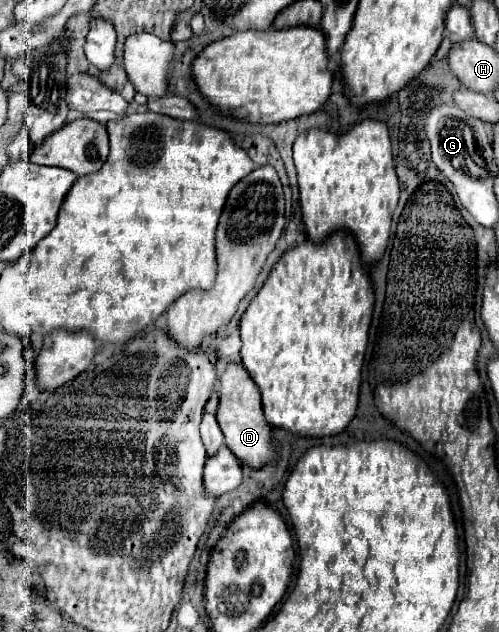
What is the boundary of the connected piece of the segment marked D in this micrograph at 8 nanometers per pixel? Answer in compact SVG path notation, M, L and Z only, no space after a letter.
M226 364L224 372L218 378L218 410L216 420L224 434L224 444L232 450L232 454L250 468L262 468L276 456L276 448L272 444L272 428L264 420L260 390L254 380L240 364Z

